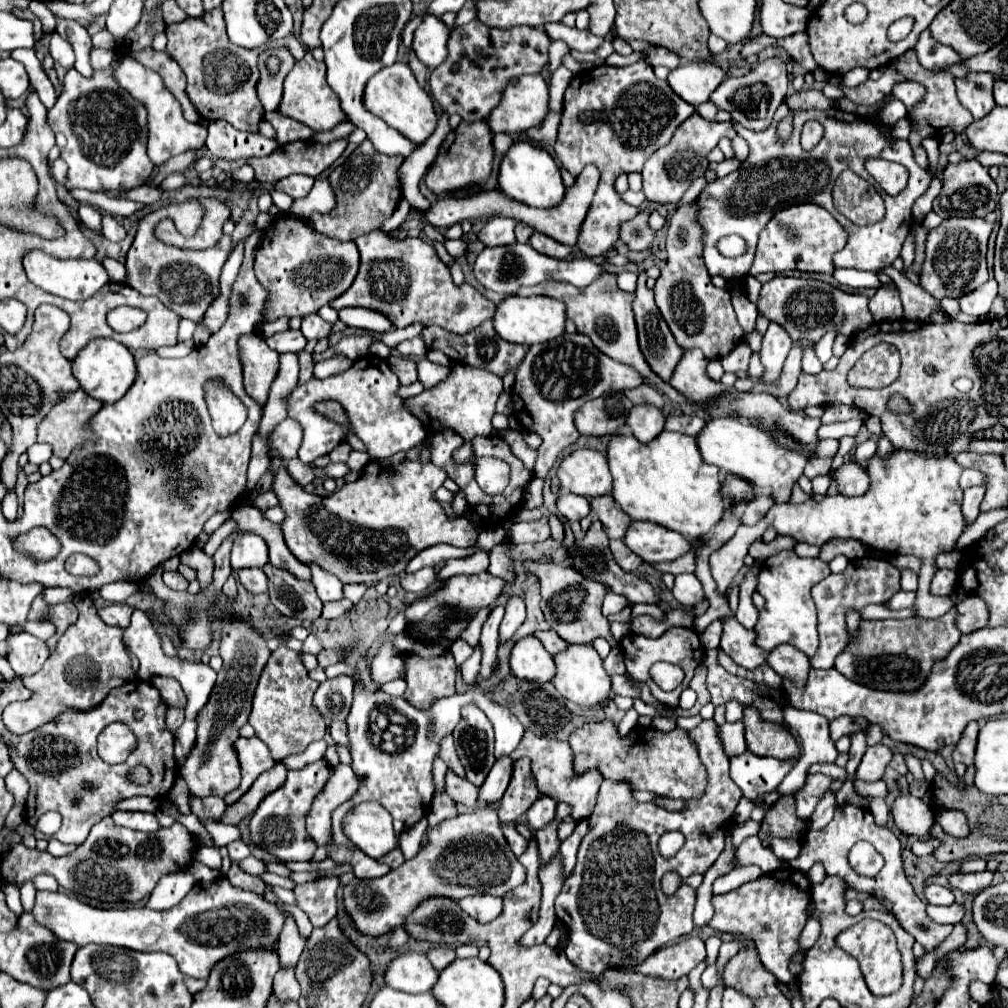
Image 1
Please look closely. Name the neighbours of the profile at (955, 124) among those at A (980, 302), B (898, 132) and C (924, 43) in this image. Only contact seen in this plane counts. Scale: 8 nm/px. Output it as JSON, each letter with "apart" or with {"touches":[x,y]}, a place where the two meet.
{"A":"apart","B":{"touches":[910,127]},"C":{"touches":[923,66]}}

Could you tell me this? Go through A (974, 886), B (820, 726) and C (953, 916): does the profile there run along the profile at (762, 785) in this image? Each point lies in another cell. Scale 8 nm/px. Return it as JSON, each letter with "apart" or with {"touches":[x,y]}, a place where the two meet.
{"A":"apart","B":{"touches":[786,775]},"C":"apart"}

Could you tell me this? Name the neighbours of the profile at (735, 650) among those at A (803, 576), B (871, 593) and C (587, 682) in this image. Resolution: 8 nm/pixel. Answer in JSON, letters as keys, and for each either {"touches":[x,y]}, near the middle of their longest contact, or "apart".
{"A":{"touches":[759,644]},"B":"apart","C":"apart"}

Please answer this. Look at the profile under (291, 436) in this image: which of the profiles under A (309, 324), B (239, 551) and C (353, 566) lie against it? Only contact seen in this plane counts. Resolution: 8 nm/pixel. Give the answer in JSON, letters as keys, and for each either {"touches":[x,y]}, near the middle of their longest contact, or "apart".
{"A":"apart","B":"apart","C":{"touches":[278,459]}}

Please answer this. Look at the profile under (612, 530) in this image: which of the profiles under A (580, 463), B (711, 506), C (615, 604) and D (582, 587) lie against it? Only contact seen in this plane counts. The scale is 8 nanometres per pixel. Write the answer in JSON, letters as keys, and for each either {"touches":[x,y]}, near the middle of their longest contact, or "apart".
{"A":{"touches":[600,495]},"B":{"touches":[620,507]},"C":"apart","D":"apart"}

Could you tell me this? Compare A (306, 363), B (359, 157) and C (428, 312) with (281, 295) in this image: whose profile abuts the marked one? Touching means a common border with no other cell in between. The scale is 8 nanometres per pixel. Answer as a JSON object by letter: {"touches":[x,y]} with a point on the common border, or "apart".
{"A":"apart","B":{"touches":[327,234]},"C":{"touches":[354,277]}}

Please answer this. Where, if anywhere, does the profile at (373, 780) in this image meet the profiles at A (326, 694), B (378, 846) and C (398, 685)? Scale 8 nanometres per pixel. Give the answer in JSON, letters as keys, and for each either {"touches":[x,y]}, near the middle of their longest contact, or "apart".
{"A":{"touches":[351,702]},"B":{"touches":[364,802]},"C":{"touches":[389,694]}}

